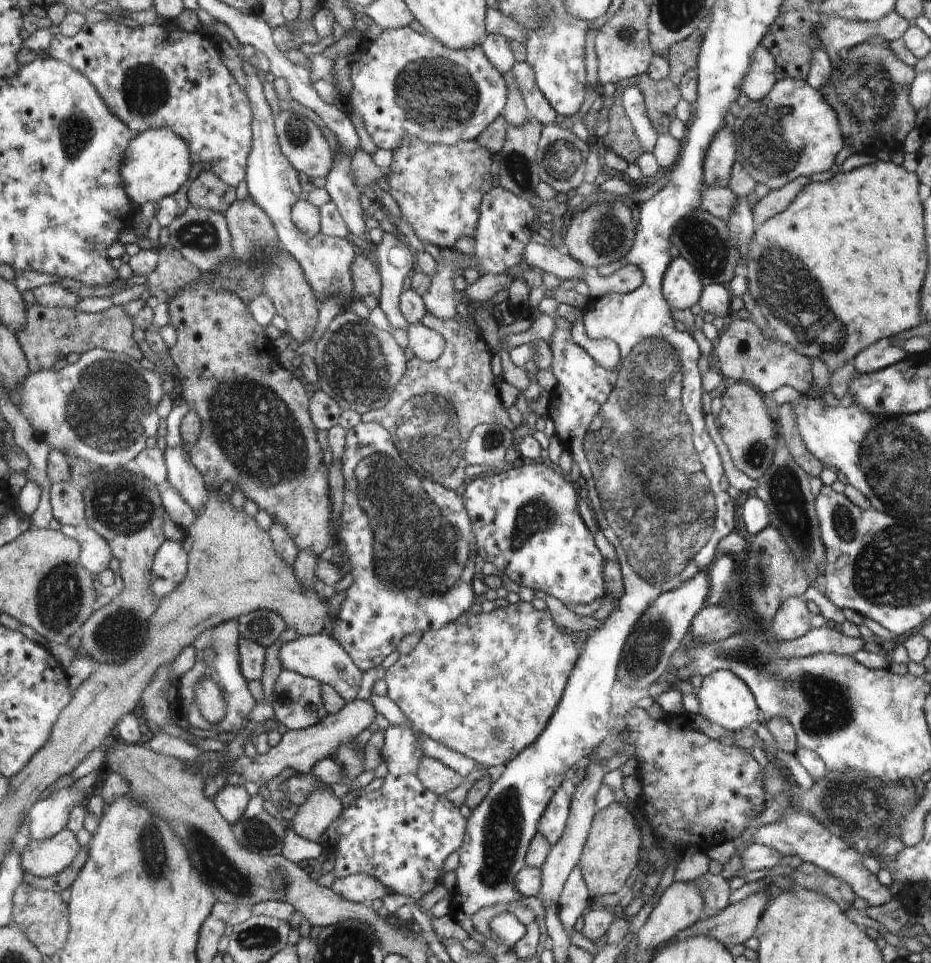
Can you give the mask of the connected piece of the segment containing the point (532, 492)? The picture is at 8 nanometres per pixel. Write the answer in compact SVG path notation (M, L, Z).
M540 462L540 464L525 463L523 466L510 468L498 474L482 474L480 477L471 478L467 485L462 489L462 498L465 498L465 505L468 507L469 518L472 520L472 527L477 533L478 539L478 556L482 562L492 562L500 572L506 574L512 582L518 586L526 586L534 590L540 590L544 594L558 598L564 604L592 604L594 598L604 594L604 557L600 556L594 538L590 534L590 530L586 528L580 512L578 512L578 497L580 494L574 492L574 488L570 486L570 482L564 480L564 476L560 476L556 472L556 468L552 470L552 464L549 462Z

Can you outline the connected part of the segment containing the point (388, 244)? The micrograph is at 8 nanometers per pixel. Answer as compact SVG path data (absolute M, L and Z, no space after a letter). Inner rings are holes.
M384 231L376 247L376 260L382 284L378 306L394 329L406 330L412 324L400 312L399 296L415 270L415 252L403 237L395 237Z

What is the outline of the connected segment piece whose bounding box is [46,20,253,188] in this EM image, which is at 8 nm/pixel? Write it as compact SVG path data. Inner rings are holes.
M113 20L100 21L97 23L88 21L86 26L82 28L82 32L72 37L60 33L59 35L56 35L54 42L52 42L52 46L46 53L46 55L56 58L56 60L67 62L74 66L76 70L80 70L80 72L86 74L86 76L94 82L94 86L100 90L100 94L102 94L102 98L105 98L106 104L110 106L110 110L112 110L114 114L118 114L118 116L130 126L130 130L134 132L135 136L140 136L150 129L160 129L164 127L172 128L174 132L182 134L182 138L186 138L186 142L190 142L190 150L193 151L194 164L200 164L200 162L214 164L211 170L216 172L220 178L224 178L230 186L238 188L238 186L242 184L242 180L245 179L245 172L248 168L249 150L252 148L253 144L252 103L248 102L248 98L246 98L246 94L244 94L240 82L237 82L236 78L232 76L230 70L228 70L228 66L224 64L221 54L222 52L220 52L219 42L214 40L213 36L210 37L198 31L190 32L183 28L180 30L174 28L174 32L170 32L170 30L163 25L150 23L138 26L138 28L131 28L124 22Z

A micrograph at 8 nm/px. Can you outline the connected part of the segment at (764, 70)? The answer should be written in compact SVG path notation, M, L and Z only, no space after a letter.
M762 44L757 46L753 53L752 67L748 76L742 81L742 93L748 96L749 100L762 100L776 84L774 75L774 57Z

